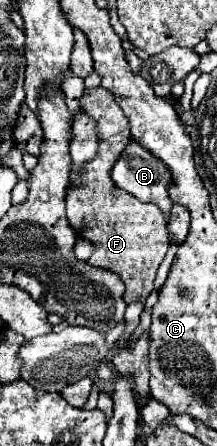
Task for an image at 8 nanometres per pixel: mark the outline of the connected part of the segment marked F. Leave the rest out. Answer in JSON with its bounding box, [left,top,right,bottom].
[67,87,167,303]

